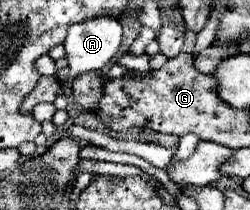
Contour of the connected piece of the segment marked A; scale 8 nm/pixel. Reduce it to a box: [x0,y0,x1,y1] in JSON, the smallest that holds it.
[64,16,122,74]

